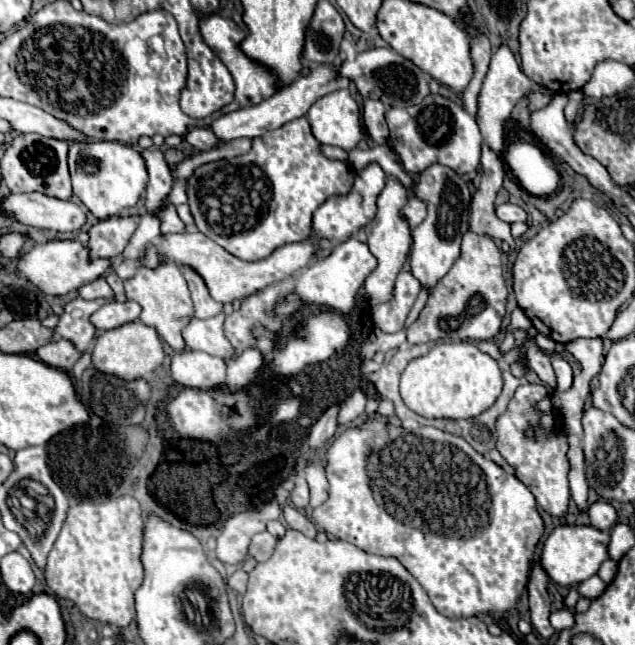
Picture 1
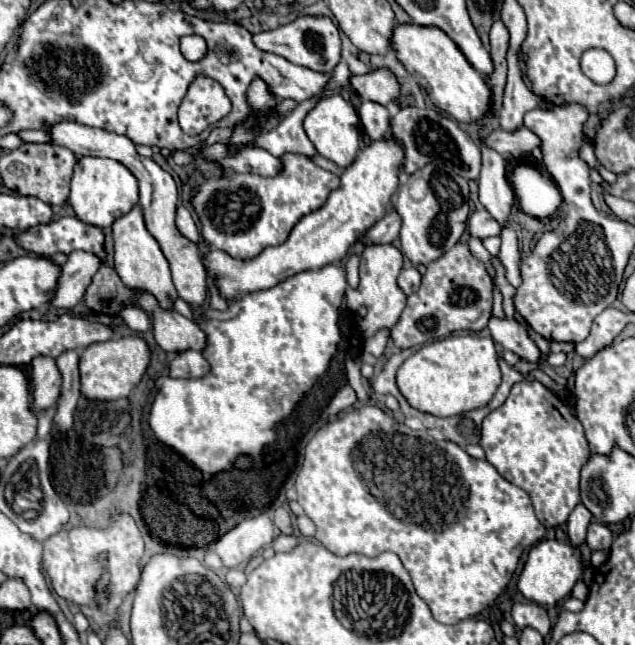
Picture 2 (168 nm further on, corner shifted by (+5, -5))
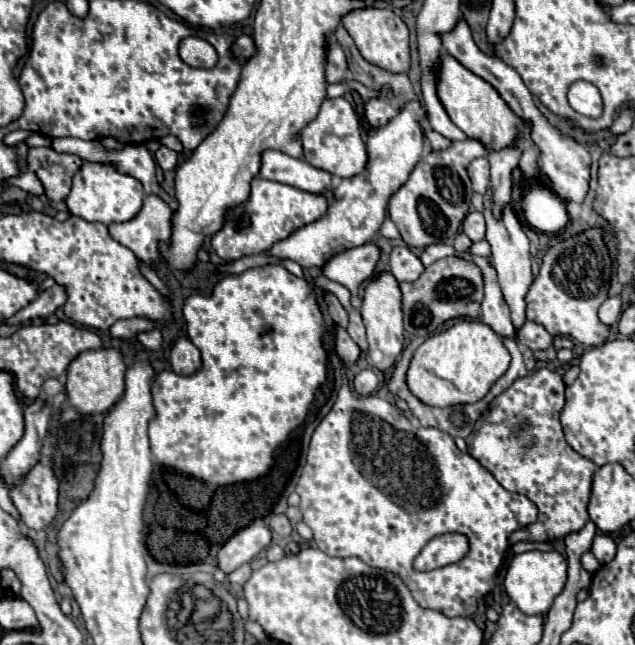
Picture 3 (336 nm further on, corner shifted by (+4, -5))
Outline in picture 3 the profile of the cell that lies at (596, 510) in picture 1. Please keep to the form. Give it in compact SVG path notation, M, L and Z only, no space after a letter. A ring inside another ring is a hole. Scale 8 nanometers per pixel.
M597 533L595 539L593 539L591 551L593 551L593 555L599 559L599 563L609 563L609 561L615 557L617 545L615 545L615 541L613 541L609 535Z

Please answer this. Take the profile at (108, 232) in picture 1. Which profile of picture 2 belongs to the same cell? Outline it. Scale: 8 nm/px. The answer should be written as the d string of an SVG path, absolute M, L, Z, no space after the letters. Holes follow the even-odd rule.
M86 251L70 253L68 261L62 265L56 291L48 305L56 309L72 309L74 305L78 305L98 267L100 259L96 255Z

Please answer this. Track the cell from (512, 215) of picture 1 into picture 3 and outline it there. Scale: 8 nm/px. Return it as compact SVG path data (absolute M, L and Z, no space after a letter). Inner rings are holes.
M471 211L465 219L463 219L463 233L471 239L471 241L481 241L485 239L485 219L481 211Z

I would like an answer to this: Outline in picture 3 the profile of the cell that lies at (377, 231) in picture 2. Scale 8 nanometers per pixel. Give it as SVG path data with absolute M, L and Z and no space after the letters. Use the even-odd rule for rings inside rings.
M365 243L353 249L347 249L325 263L323 275L331 281L345 285L351 291L350 302L358 310L361 309L362 299L357 293L361 281L373 275L373 269L379 261L379 247L377 243Z

